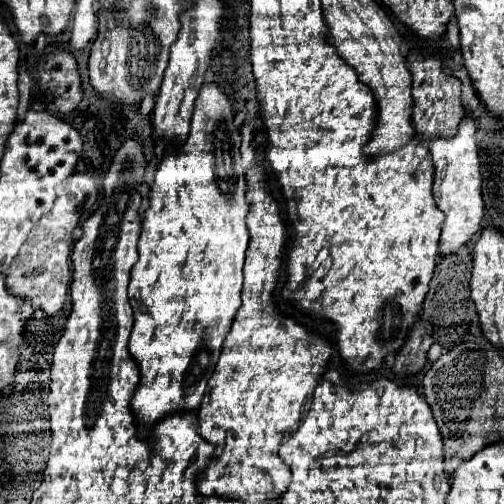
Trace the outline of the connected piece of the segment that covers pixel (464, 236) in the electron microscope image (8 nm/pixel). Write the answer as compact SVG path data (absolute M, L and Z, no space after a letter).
M466 113L458 125L458 131L452 137L434 137L428 141L428 149L436 167L434 199L446 215L440 235L440 255L456 253L458 247L462 243L468 243L474 237L474 233L478 233L482 227L484 201L482 201L482 175L476 147L476 129L478 119Z

